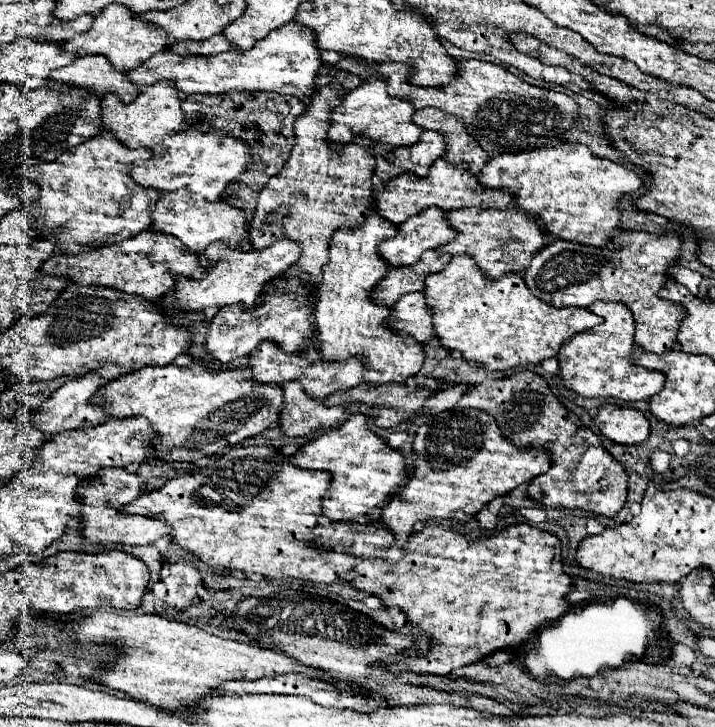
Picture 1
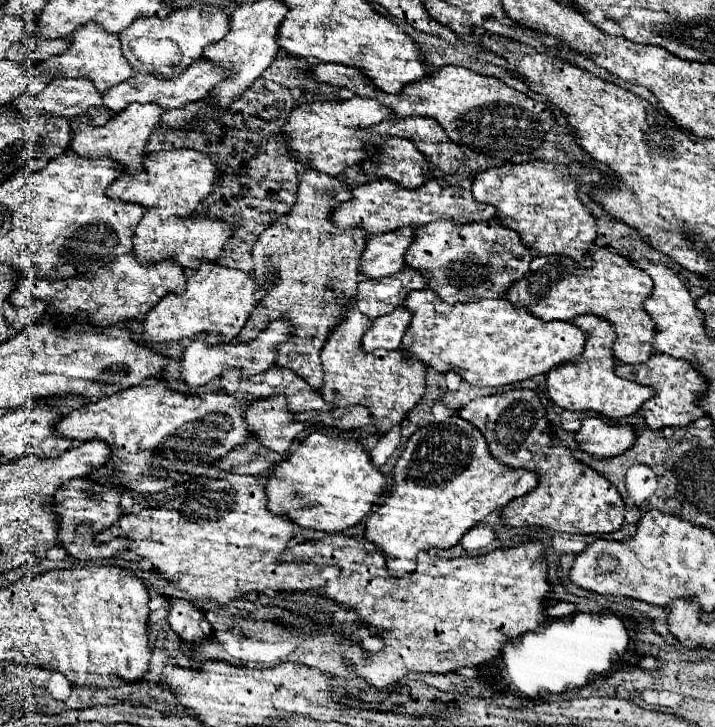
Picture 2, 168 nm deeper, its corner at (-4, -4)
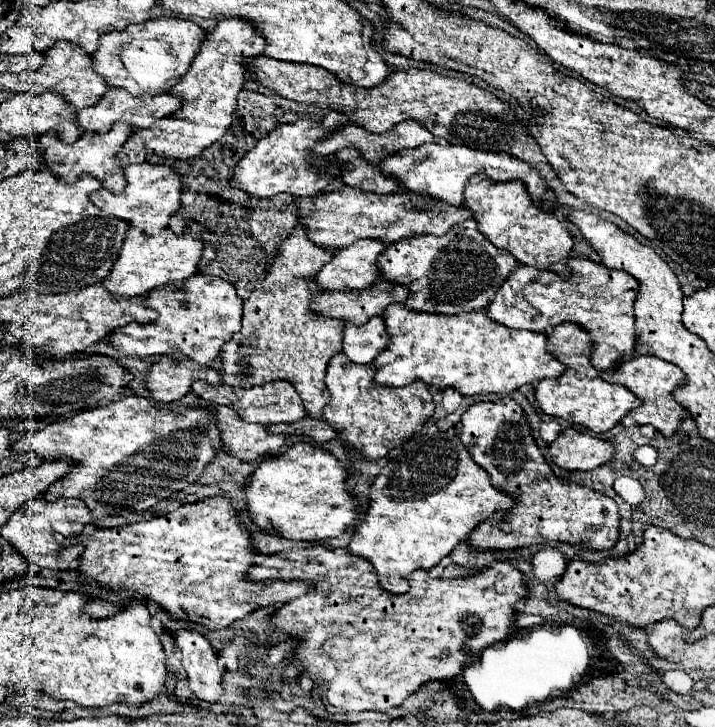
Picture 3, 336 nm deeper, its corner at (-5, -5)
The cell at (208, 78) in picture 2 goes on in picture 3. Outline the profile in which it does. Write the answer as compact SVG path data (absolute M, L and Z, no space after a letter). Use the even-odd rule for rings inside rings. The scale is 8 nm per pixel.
M110 88L100 102L96 102L94 106L88 106L86 110L78 112L78 124L86 130L86 132L106 132L110 130L110 126L114 122L130 122L134 128L150 128L152 122L166 118L168 114L174 114L178 108L182 108L182 98L174 96L174 94L142 94L138 98L134 98L130 92L126 92L124 88Z

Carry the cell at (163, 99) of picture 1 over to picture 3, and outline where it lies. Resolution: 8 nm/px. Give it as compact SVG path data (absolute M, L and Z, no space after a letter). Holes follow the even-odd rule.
M116 122L116 126L112 126L108 132L104 132L104 134L88 134L86 132L74 144L64 144L62 138L54 132L42 134L38 138L38 144L44 148L46 168L50 168L54 174L58 174L62 178L62 182L74 182L74 178L80 178L82 174L92 174L104 184L104 188L122 192L126 186L126 176L124 176L124 168L118 160L118 152L132 134L134 134L134 128L130 124ZM60 166L66 166L70 170L60 170Z

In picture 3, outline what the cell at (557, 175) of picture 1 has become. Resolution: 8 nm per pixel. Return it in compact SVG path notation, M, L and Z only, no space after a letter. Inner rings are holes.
M478 174L470 178L464 190L464 204L470 206L470 210L474 212L482 234L486 234L486 238L490 238L494 246L514 254L520 264L554 270L562 278L568 278L572 274L566 262L574 250L576 238L562 226L554 212L538 208L538 204L530 198L530 192L526 192L522 180L494 182L484 174Z

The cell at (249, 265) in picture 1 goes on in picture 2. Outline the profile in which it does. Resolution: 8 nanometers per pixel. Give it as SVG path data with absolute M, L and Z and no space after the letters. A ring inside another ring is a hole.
M201 263L197 269L185 271L185 277L187 289L181 295L169 293L145 315L141 333L145 343L181 341L203 333L209 347L219 343L231 343L245 327L255 305L265 295L265 288L255 285L255 281L251 281L251 275L237 269L221 267L217 263Z

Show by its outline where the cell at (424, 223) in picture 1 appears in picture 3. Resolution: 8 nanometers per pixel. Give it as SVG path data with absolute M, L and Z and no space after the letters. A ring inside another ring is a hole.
M358 240L348 248L336 252L336 256L318 272L316 282L322 290L348 290L366 288L382 278L378 268L378 256L386 244L378 240Z

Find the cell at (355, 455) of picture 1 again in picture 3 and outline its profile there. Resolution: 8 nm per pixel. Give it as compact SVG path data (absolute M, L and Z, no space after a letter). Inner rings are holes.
M298 442L288 452L264 460L246 484L248 512L252 520L290 540L326 540L342 536L360 516L358 498L346 488L348 470L328 450L310 442Z

